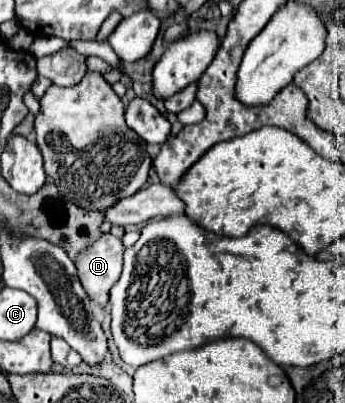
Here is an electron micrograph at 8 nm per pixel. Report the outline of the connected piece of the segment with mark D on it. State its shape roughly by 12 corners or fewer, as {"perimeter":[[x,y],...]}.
{"perimeter":[[104,233],[74,259],[88,299],[106,307],[126,247]]}

